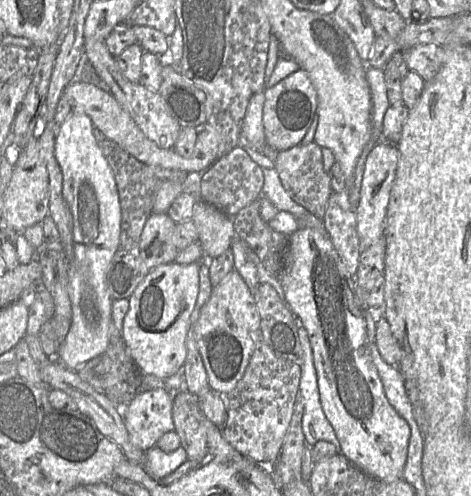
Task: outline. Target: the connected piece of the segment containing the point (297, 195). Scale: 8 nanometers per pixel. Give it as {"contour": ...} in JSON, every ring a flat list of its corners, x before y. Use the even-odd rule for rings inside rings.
{"contour":[[315,142,298,144,288,150,278,152,272,160,289,196,311,214,323,220,333,191,330,176,324,170,321,147]]}

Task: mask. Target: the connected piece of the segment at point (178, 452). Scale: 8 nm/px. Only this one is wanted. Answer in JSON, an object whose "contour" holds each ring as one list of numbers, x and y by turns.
{"contour":[[155,445,145,451,143,467,152,478,161,480,180,467,187,459,186,451,182,446,172,452,164,452]]}

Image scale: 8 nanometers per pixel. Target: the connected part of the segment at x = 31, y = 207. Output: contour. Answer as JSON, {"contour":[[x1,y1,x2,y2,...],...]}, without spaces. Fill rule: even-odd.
{"contour":[[33,137,26,146,4,194,4,206,7,222,16,232,23,232,27,227,42,223,49,215,49,174,40,153,37,137]]}

